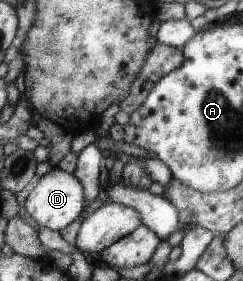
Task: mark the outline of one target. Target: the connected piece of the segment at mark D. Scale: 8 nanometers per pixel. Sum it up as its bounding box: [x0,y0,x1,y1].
[24,168,85,231]

